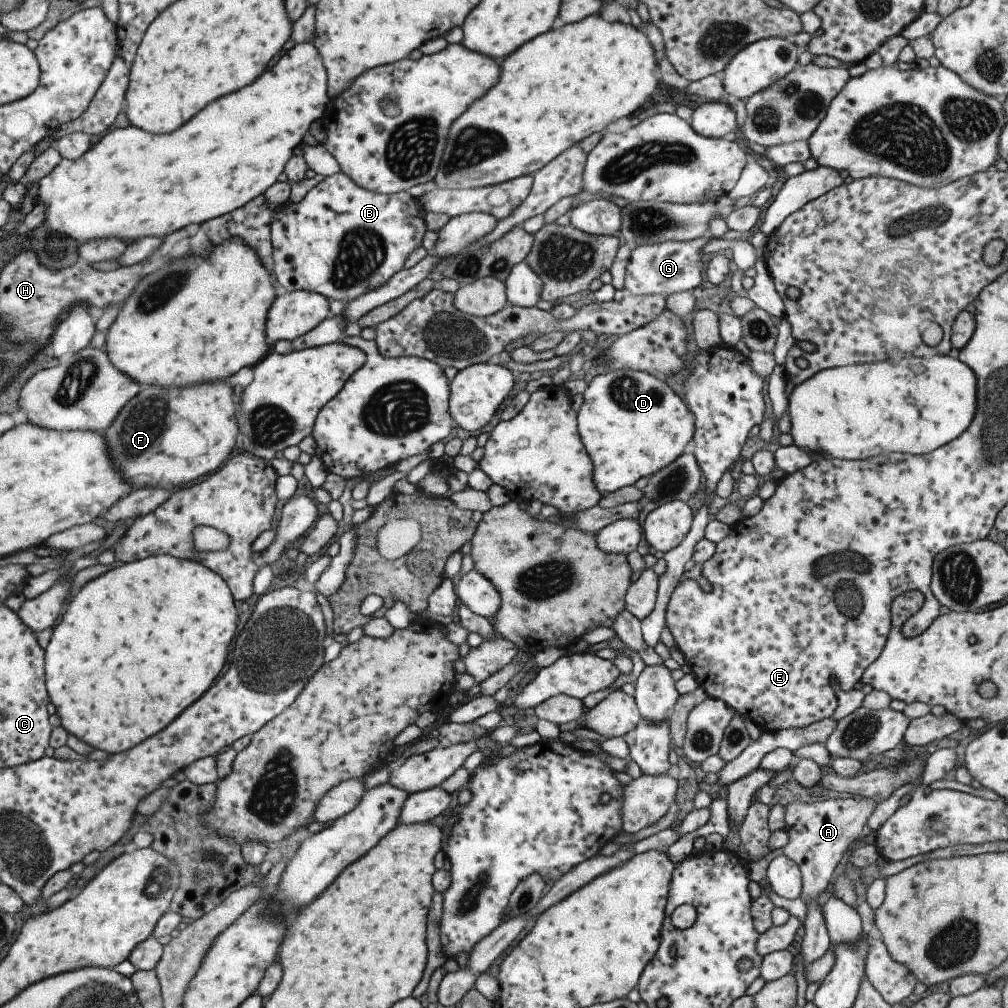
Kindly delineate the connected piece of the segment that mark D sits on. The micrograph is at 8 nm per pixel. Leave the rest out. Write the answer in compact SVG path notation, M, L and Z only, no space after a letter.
M615 369L595 376L582 395L583 402L576 413L576 428L581 445L591 460L593 487L601 498L615 490L634 485L640 478L651 477L674 462L692 441L693 416L661 378L642 371Z

